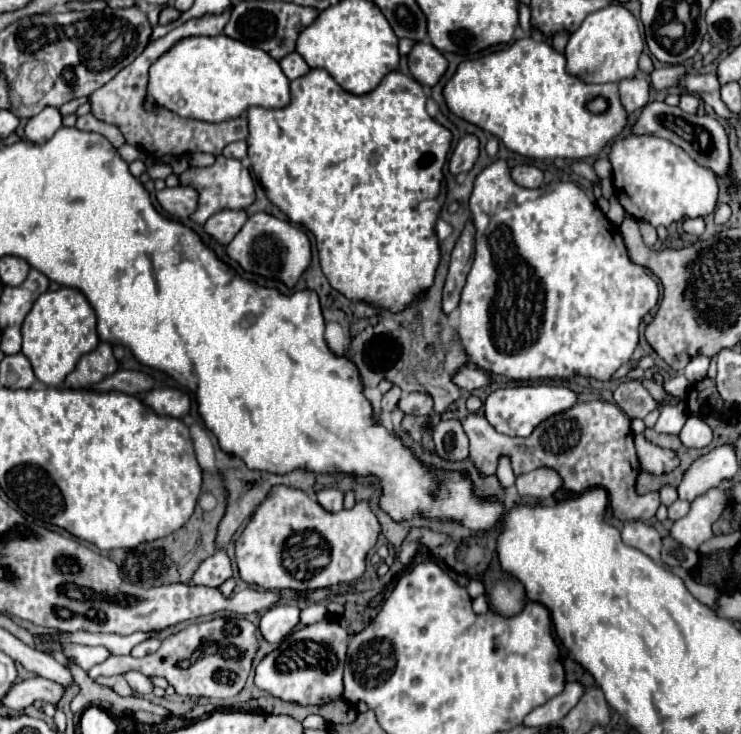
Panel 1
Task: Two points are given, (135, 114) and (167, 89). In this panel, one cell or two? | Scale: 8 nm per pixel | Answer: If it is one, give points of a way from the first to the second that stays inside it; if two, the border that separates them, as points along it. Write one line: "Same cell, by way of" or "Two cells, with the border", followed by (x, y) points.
Two cells, with the border (148, 96), (147, 71), (179, 39), (187, 38), (188, 36), (218, 36), (218, 34), (223, 33)

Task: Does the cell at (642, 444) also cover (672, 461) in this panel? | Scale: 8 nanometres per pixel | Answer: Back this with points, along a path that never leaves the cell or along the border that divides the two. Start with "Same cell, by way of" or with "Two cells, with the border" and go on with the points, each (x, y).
Same cell, by way of (667, 461)

